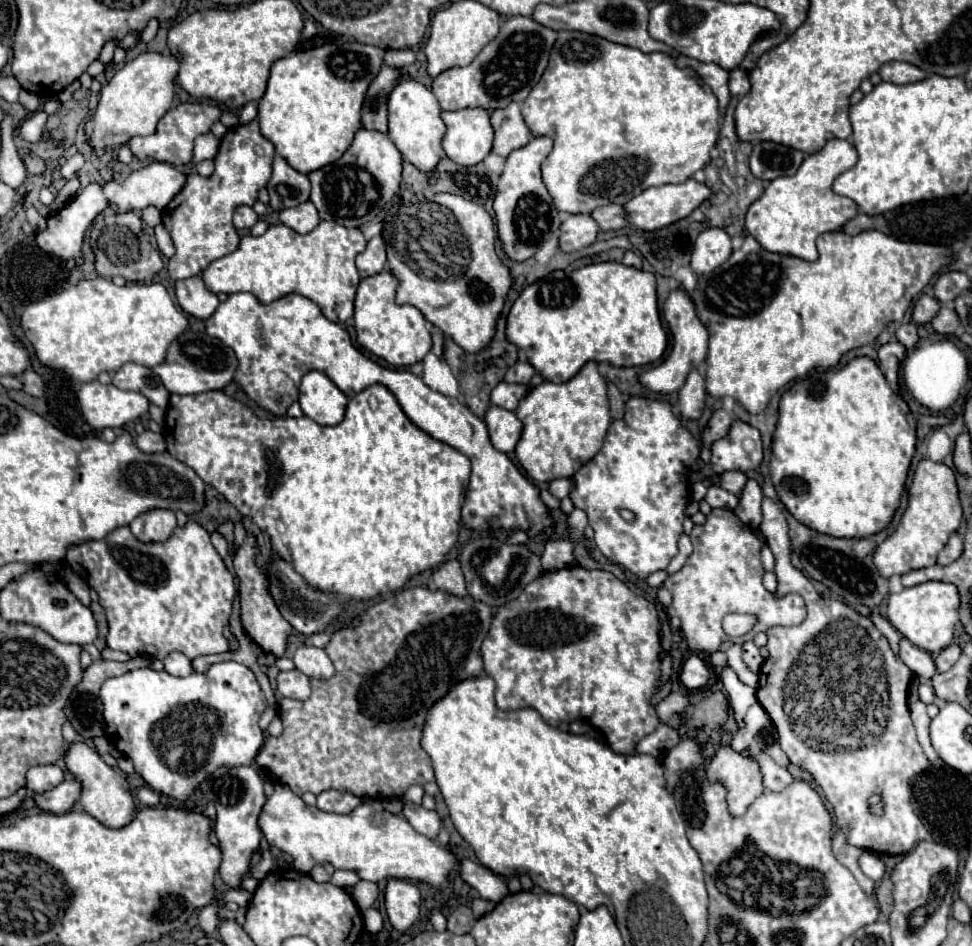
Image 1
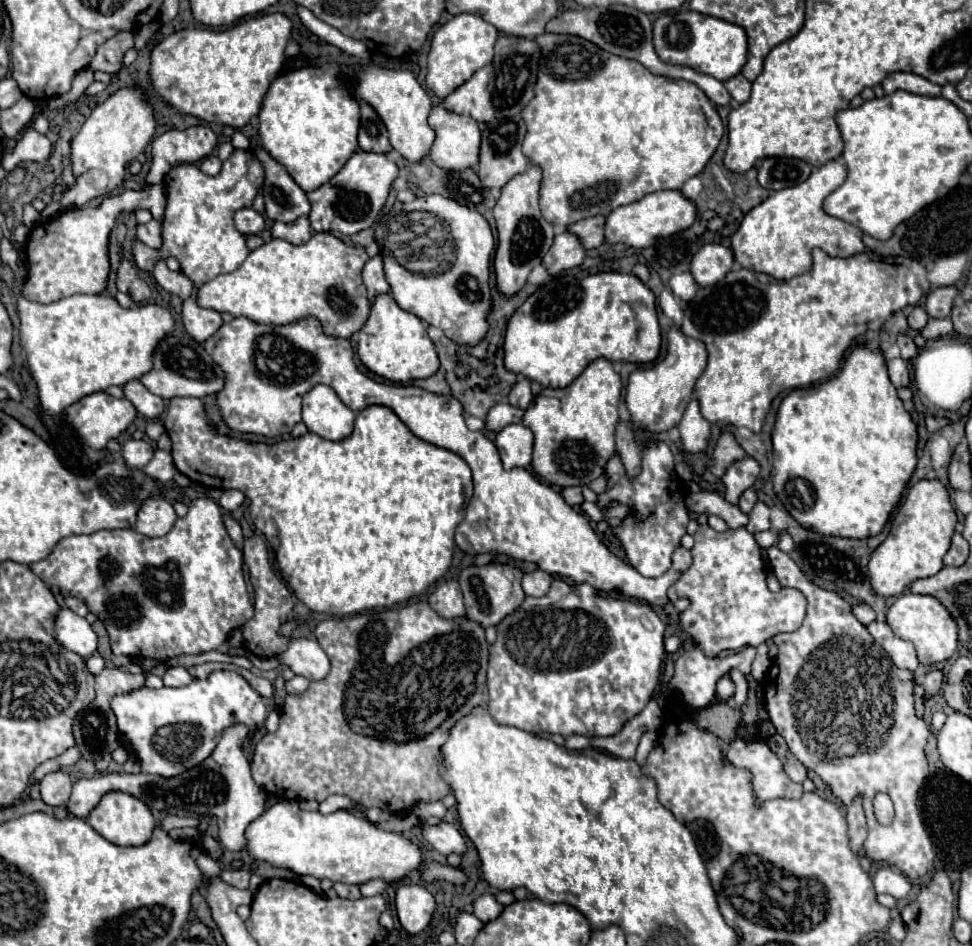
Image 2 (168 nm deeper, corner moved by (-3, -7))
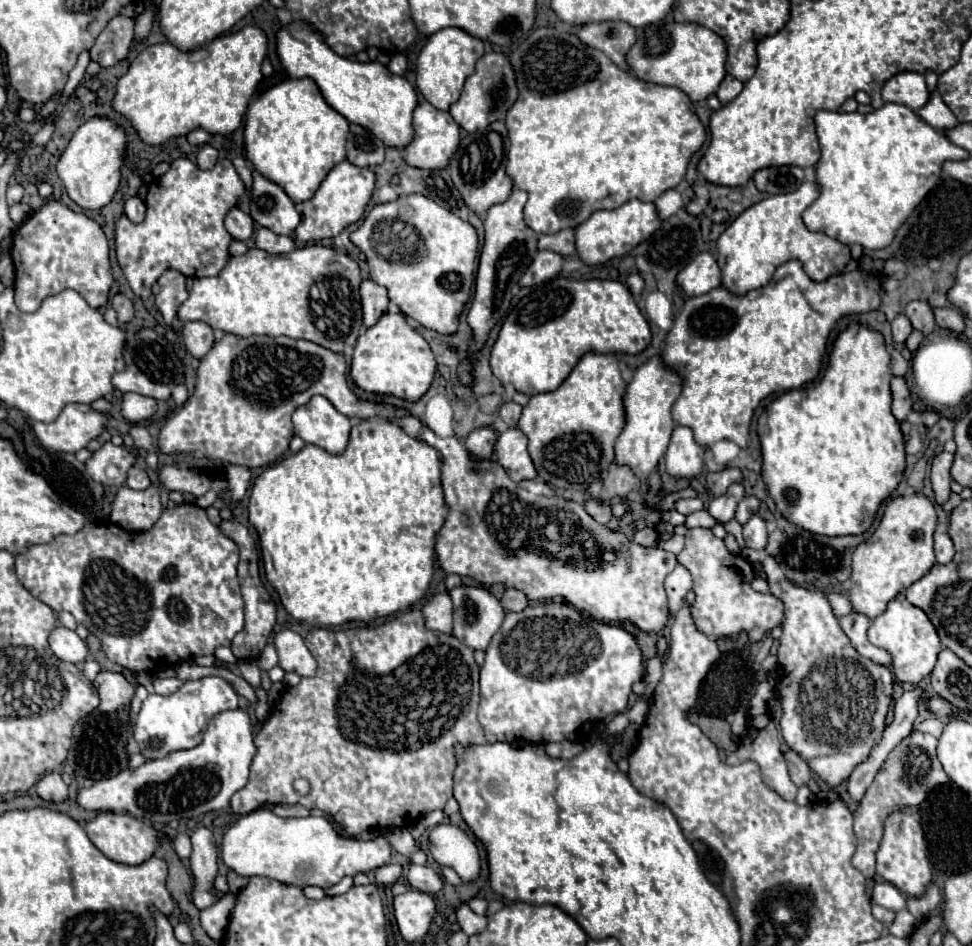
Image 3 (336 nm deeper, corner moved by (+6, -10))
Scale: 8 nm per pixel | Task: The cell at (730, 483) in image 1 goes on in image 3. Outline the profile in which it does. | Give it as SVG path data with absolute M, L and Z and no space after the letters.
M744 496L736 508L736 520L740 524L744 524L758 510L758 504L760 504L760 500L756 496Z

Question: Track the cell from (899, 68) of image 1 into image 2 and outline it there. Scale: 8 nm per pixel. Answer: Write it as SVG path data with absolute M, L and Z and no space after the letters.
M891 73L883 81L885 93L893 93L897 89L915 93L915 95L925 95L925 97L937 97L941 93L941 87L931 83L929 79L915 75L915 73Z

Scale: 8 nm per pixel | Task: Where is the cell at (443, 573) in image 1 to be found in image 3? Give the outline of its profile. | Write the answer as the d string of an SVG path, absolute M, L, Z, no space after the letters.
M448 592L434 594L424 606L422 614L426 620L426 626L436 632L452 634L452 600Z

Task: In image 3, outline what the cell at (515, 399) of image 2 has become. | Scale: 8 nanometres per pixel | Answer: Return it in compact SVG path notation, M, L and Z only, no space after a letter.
M510 400L510 402L504 402L502 408L500 408L500 418L502 418L510 428L518 426L520 414L522 414L522 406L516 404L516 402L512 402L512 400Z

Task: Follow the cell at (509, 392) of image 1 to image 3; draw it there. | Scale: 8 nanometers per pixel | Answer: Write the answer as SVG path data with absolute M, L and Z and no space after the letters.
M482 426L482 428L472 430L466 436L464 446L472 452L474 458L490 458L496 438L498 438L498 434L496 434L496 430L492 426Z

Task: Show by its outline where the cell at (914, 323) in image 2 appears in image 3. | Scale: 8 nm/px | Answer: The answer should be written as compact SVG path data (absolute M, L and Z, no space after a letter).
M898 314L894 320L892 320L892 336L896 342L906 342L906 338L910 336L914 328L910 326L910 320L904 316L904 314Z

